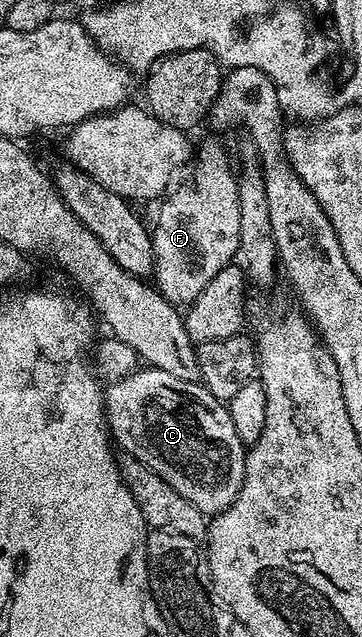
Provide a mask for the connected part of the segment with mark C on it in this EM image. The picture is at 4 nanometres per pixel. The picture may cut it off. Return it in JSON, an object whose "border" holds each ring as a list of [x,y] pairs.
{"border":[[[139,367],[129,377],[106,386],[103,408],[114,444],[118,448],[120,445],[126,456],[135,457],[142,465],[161,475],[161,479],[165,479],[177,495],[185,495],[193,507],[212,517],[223,513],[235,502],[244,482],[247,447],[237,435],[228,406],[217,400],[201,383],[177,379],[177,375],[169,375],[169,371]]]}

